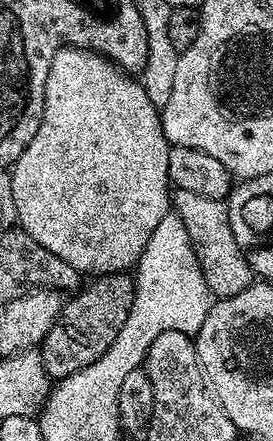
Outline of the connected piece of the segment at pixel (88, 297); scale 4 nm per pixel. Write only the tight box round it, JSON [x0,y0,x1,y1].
[39,273,137,381]

